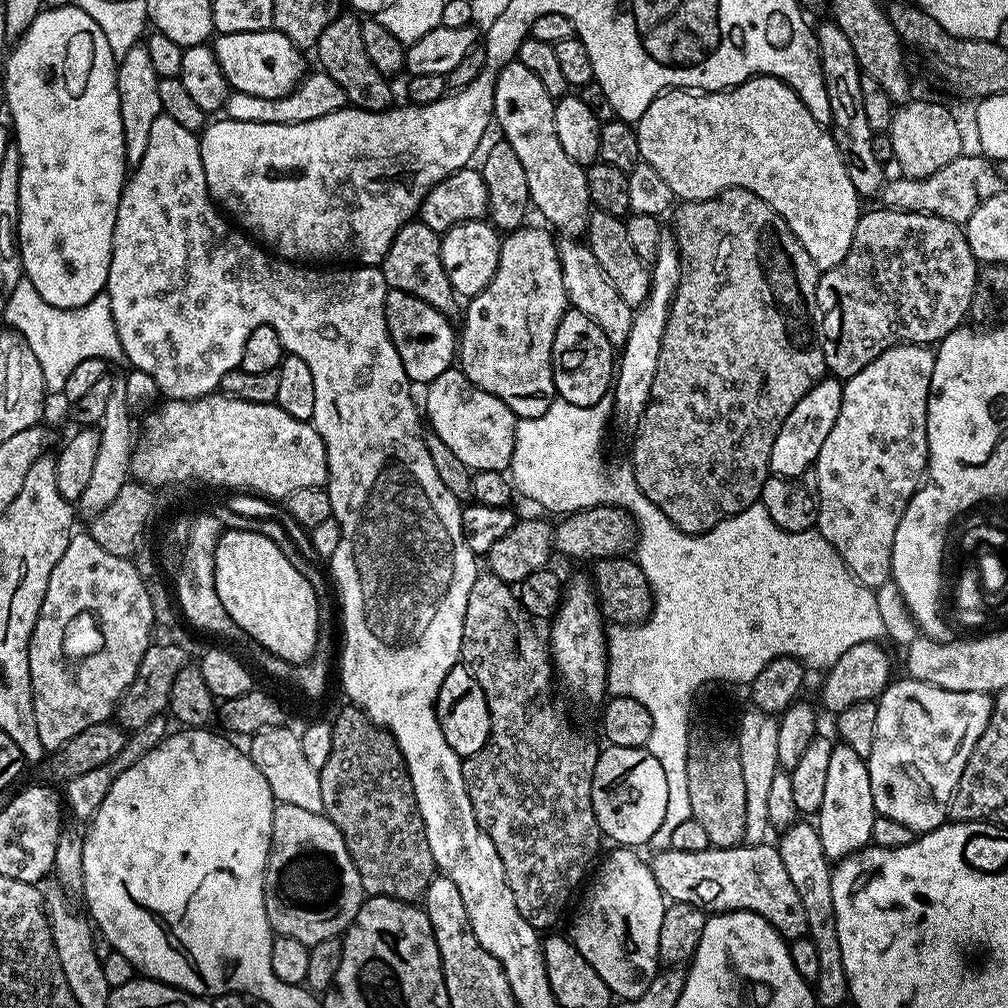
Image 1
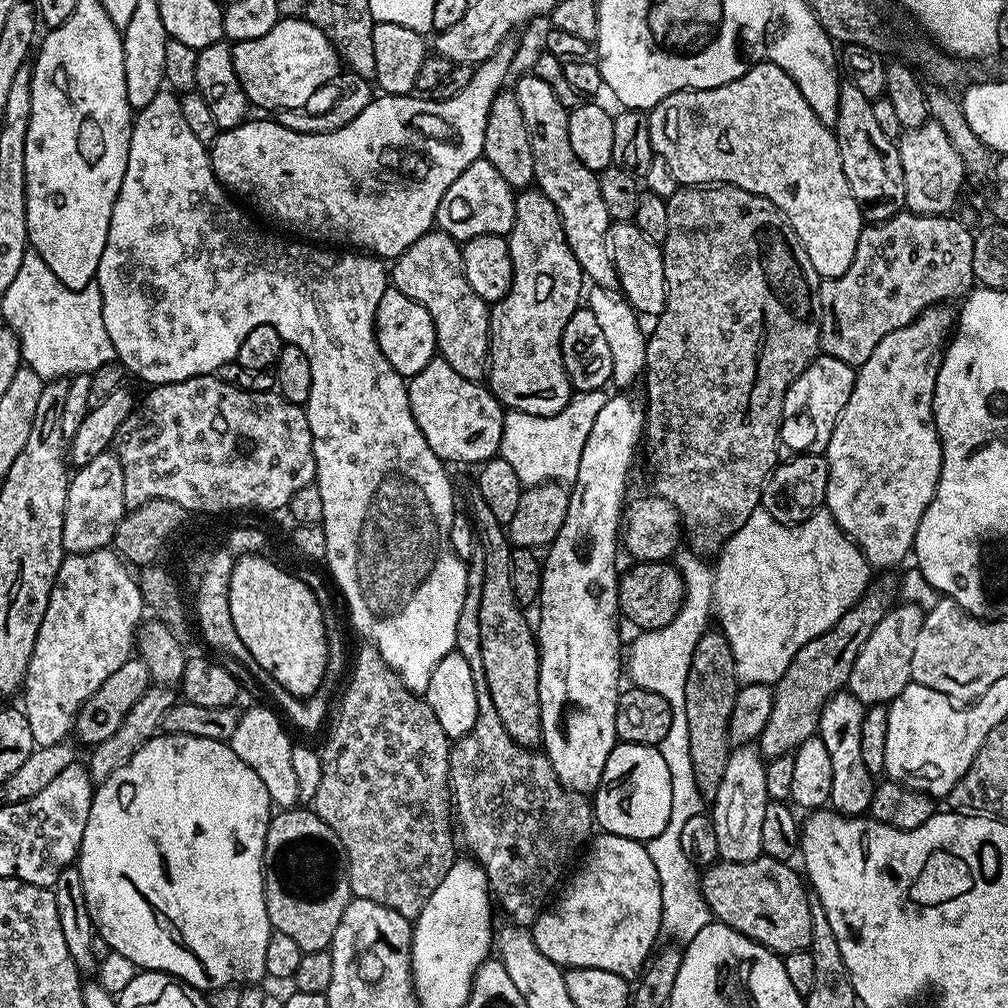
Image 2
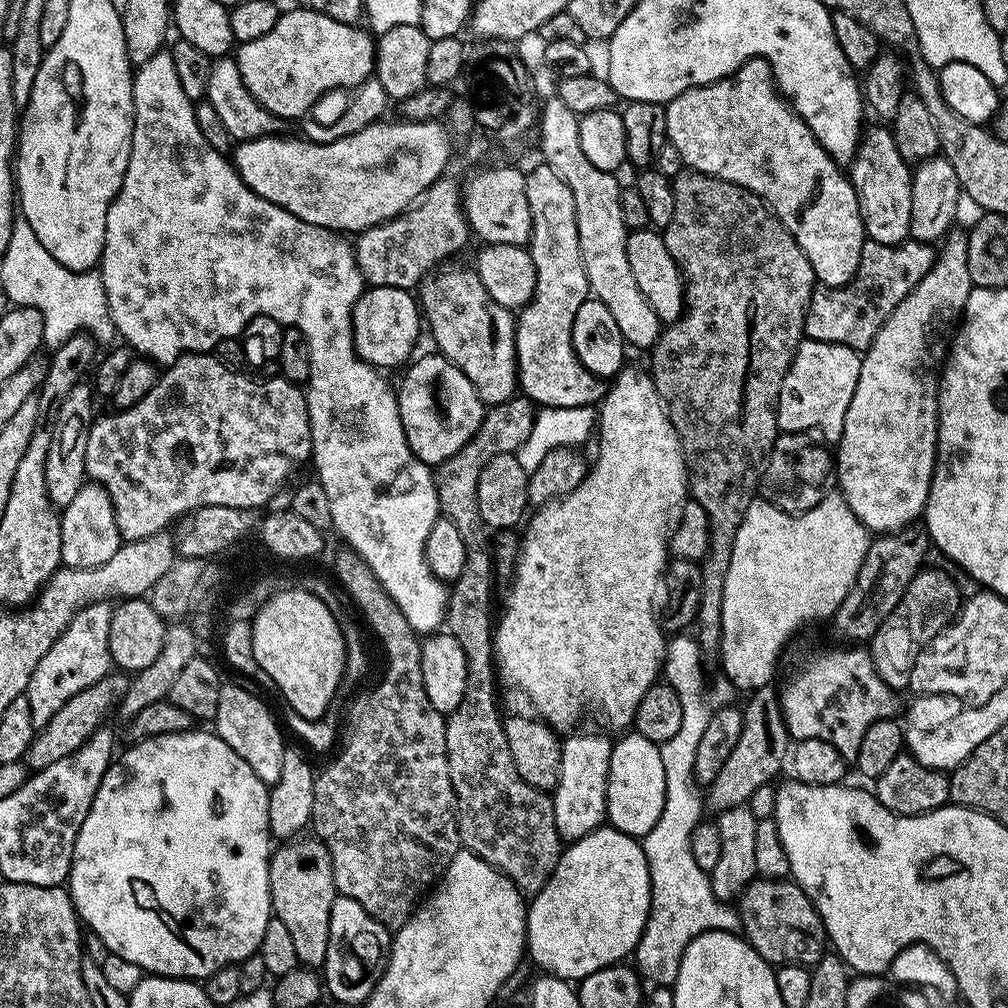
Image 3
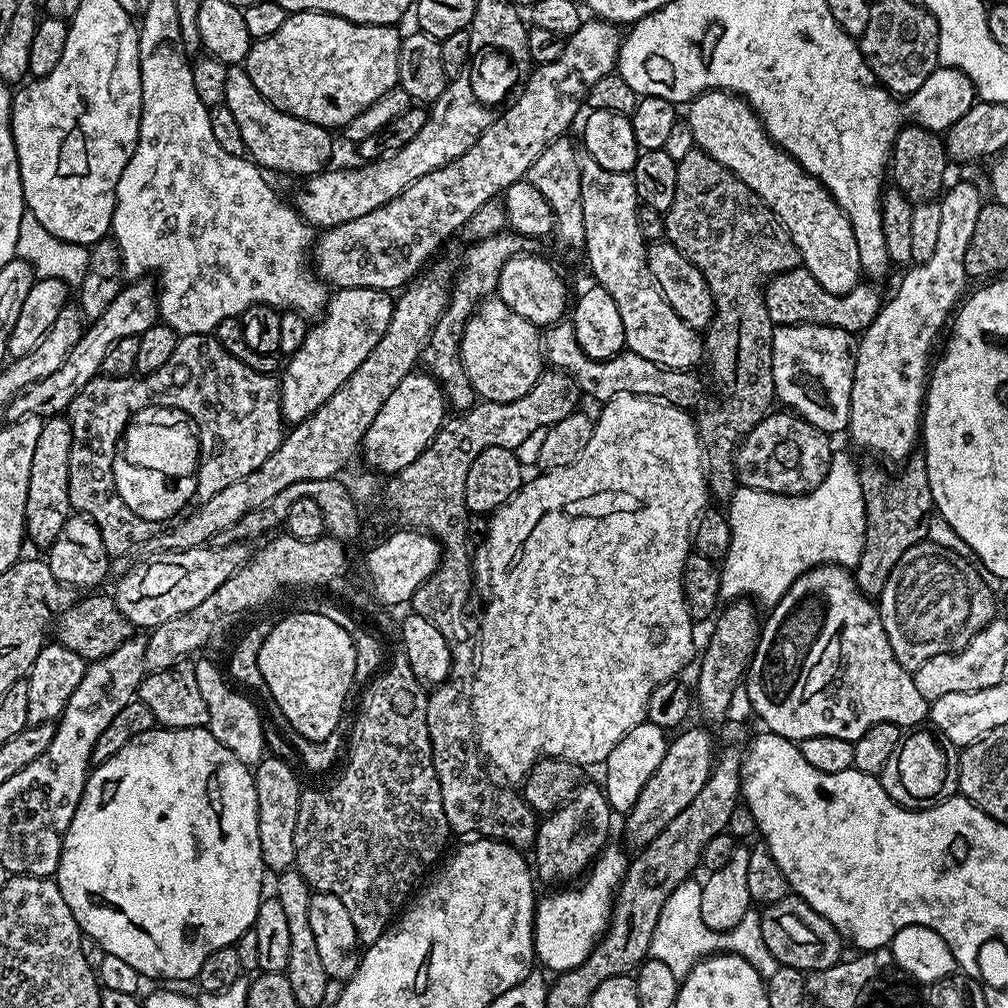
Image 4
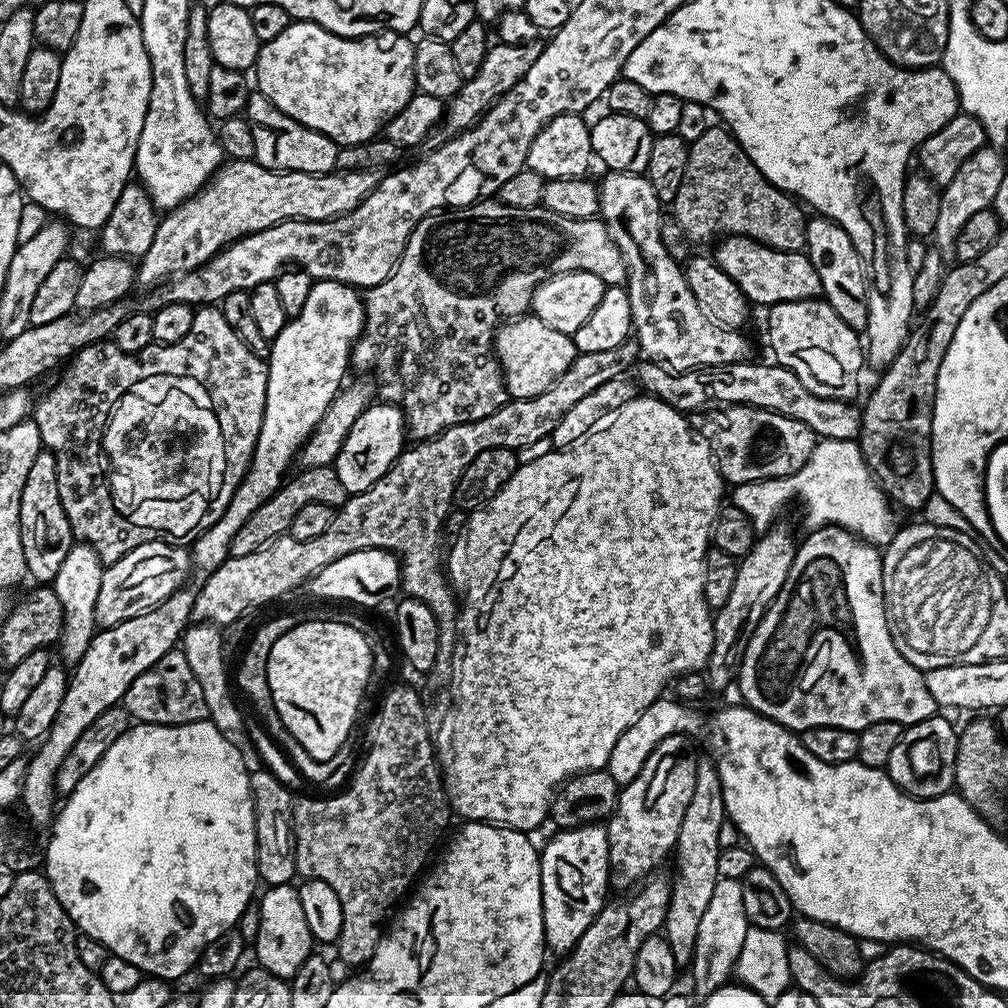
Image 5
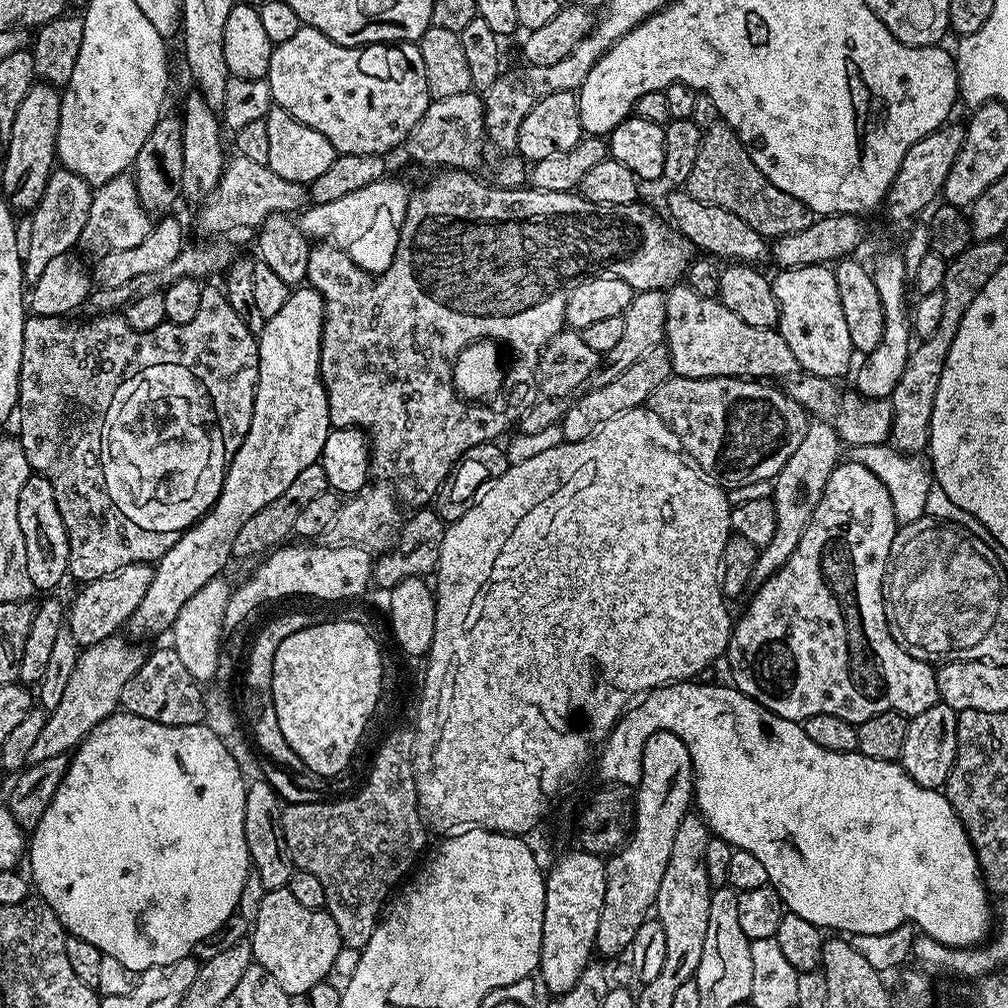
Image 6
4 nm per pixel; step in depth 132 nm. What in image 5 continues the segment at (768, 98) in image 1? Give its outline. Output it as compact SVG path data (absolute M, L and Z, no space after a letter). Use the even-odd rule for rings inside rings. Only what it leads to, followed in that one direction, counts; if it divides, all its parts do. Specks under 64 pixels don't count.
M816 214L806 223L804 248L806 249L807 256L810 258L810 262L814 266L814 270L818 270L820 291L823 299L828 301L828 305L832 307L834 314L838 314L838 318L842 318L842 322L846 322L846 326L857 330L867 329L868 283L864 273L864 263L862 258L858 258L858 250L854 250L854 242L850 238L850 234L846 234L846 230L842 230L842 226L838 226L833 220L827 220L825 216Z

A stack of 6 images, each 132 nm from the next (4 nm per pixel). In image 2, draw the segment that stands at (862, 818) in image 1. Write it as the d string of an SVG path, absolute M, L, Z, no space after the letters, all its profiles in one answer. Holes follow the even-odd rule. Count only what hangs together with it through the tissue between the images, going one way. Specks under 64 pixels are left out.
M840 690L829 699L820 715L818 735L822 742L826 742L831 768L834 770L834 783L830 785L832 795L830 804L842 816L863 816L872 806L874 777L866 769L860 767L862 758L860 731L865 711L865 705L861 704L855 696Z

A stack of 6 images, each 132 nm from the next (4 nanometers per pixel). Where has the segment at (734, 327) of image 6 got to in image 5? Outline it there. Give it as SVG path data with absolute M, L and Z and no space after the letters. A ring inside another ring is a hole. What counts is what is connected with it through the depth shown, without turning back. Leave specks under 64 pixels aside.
M609 172L598 180L599 219L607 225L615 251L628 259L626 287L634 339L639 351L651 363L674 372L691 368L722 366L749 359L748 340L743 331L724 328L703 312L690 294L684 268L666 250L660 240L662 205L647 175L638 172Z

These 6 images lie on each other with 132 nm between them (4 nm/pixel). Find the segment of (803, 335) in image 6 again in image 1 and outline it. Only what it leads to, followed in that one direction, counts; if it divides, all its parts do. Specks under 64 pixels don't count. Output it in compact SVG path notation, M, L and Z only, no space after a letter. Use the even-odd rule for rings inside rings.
M822 378L796 403L794 410L790 410L770 450L768 467L775 475L801 476L803 472L809 471L815 465L818 454L822 450L822 442L826 442L826 434L834 430L834 422L842 406L843 393L844 385L839 379Z

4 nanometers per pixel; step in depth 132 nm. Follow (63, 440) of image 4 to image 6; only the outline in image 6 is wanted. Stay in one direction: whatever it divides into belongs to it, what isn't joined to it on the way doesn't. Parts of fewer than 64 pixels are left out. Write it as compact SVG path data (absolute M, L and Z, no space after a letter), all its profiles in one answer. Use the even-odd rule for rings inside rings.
M29 475L28 481L22 486L22 494L18 494L18 526L22 526L22 538L26 538L26 570L30 574L33 589L48 594L63 582L68 571L68 531L62 522L62 514L58 514L58 502L54 498L54 490L45 476Z

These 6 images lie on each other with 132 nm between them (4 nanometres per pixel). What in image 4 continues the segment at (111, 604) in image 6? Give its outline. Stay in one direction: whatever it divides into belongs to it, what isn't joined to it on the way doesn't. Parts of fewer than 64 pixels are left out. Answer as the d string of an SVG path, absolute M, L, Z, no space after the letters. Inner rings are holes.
M247 543L226 544L153 555L149 564L140 564L137 568L130 569L117 582L114 599L118 610L126 614L136 630L151 630L162 622L170 622L170 618L178 618L178 614L194 610L198 602L204 601L209 594L214 594L214 590L218 590L218 586L222 586L226 578L230 578L242 565L248 563L248 548Z

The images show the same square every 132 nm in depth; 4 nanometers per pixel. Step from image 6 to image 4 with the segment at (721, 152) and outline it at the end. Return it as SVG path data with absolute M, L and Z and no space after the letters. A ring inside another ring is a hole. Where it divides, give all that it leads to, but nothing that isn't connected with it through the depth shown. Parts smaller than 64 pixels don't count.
M693 150L690 154L686 154L680 163L677 163L676 169L678 170L678 190L674 190L674 202L671 204L670 210L663 213L664 235L667 243L674 245L687 260L694 262L694 266L698 266L698 270L706 278L706 282L710 286L712 297L716 303L716 315L712 317L712 322L706 329L706 335L703 337L703 341L706 353L706 364L708 360L709 366L712 367L713 378L721 384L720 405L717 406L716 412L704 412L701 416L698 416L700 443L704 445L705 449L707 449L711 455L713 452L716 456L731 457L733 453L735 453L740 441L743 440L745 434L750 430L754 430L754 426L758 426L758 422L762 422L764 417L773 411L774 401L776 400L776 387L774 386L774 374L772 373L772 330L774 325L764 305L763 287L772 277L777 276L778 273L789 272L790 270L801 267L802 261L800 259L798 246L794 246L790 234L784 229L784 225L780 223L777 216L766 207L758 194L754 194L750 190L750 186L746 186L746 182L742 182L733 172L726 170L726 166L714 162L714 158L710 158L704 151Z

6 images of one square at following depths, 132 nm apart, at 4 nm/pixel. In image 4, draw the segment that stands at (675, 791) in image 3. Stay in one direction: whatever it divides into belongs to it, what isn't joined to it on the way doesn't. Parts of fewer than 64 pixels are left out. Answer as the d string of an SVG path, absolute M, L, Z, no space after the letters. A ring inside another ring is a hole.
M686 879L670 894L670 898L666 898L666 906L662 906L662 914L658 914L658 926L654 926L654 938L650 942L651 959L666 962L666 967L681 978L688 976L699 960L713 953L746 958L746 962L750 962L750 966L754 966L754 970L758 970L758 974L762 977L767 978L770 974L774 974L778 965L774 954L766 950L766 942L762 939L760 912L750 910L742 914L742 922L738 922L738 926L734 926L729 932L710 930L710 926L702 922L700 885L699 879Z

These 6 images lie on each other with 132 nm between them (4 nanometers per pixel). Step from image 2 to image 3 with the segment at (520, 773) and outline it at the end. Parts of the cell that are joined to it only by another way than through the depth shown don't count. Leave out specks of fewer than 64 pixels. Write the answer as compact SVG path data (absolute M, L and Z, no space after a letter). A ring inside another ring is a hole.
M513 398L504 404L489 407L474 438L470 438L470 442L466 442L466 446L462 446L458 454L446 458L446 462L442 462L434 472L441 513L452 520L454 526L458 526L462 542L469 548L462 574L458 574L458 578L451 581L446 613L446 630L452 637L458 639L458 646L462 646L466 654L468 667L462 702L458 702L456 709L446 716L446 754L450 766L450 778L456 791L456 825L460 831L461 845L467 851L482 857L506 878L510 878L514 886L525 894L535 894L542 890L542 886L546 886L550 874L554 874L554 866L558 866L560 861L562 841L558 834L558 826L554 822L552 797L547 791L527 785L518 776L518 771L514 768L514 759L510 756L510 746L505 743L502 713L496 709L498 678L494 673L494 618L492 620L490 616L492 584L494 585L493 557L488 549L490 536L478 508L478 478L492 458L507 452L516 453L519 450L535 424L536 414L537 409L527 398Z

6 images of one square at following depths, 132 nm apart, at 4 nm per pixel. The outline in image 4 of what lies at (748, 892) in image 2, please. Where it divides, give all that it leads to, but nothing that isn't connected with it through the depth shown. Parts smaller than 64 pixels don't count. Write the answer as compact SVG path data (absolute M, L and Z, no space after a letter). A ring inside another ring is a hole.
M790 894L778 902L767 905L760 912L760 921L766 950L774 954L777 965L785 964L805 974L811 974L839 964L842 959L840 931L826 918L822 918L822 914L818 914L818 910L810 907L801 896Z

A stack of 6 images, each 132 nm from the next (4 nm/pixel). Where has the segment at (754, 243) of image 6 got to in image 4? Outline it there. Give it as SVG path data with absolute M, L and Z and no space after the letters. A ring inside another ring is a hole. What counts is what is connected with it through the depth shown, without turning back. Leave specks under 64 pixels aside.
M801 266L789 272L780 272L764 285L764 305L770 314L773 325L817 324L846 330L853 334L862 334L874 322L882 307L882 295L872 282L861 282L846 294L830 294Z

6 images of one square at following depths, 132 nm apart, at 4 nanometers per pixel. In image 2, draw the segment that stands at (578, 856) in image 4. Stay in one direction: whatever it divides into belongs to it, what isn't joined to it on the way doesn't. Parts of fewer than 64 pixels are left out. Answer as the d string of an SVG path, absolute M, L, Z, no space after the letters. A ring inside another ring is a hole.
M628 394L609 395L602 410L586 434L585 445L581 448L577 478L570 484L568 505L566 506L566 522L558 530L552 543L547 545L542 556L541 586L538 599L540 608L540 628L535 629L536 642L539 644L540 673L538 674L538 698L541 704L541 730L543 732L542 751L547 756L558 782L573 794L592 794L600 784L602 770L606 766L606 758L618 743L616 734L616 701L621 694L620 684L620 632L616 629L616 620L620 616L620 582L616 572L616 548L618 552L618 533L622 528L622 509L625 507L624 491L628 488L628 471L636 460L636 404Z

